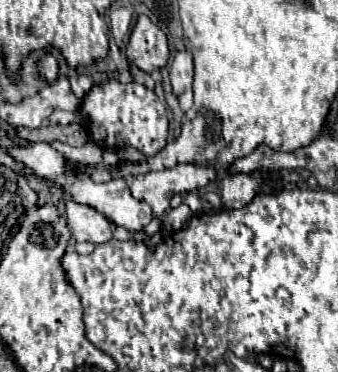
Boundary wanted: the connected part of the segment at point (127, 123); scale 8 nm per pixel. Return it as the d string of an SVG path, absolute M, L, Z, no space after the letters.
M115 79L103 81L101 85L93 85L91 91L81 101L81 111L87 117L87 131L91 139L105 149L117 147L133 147L141 151L145 157L153 157L167 143L167 117L165 107L157 99L153 91L139 83L119 83Z

